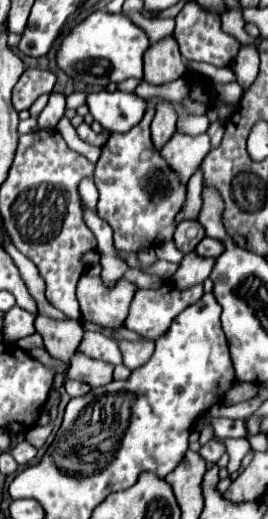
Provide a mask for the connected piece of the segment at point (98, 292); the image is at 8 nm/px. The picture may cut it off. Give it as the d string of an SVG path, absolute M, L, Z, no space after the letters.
M84 273L76 289L82 321L92 321L112 329L122 327L136 291L138 287L126 279L120 279L116 287L108 289L100 277Z

